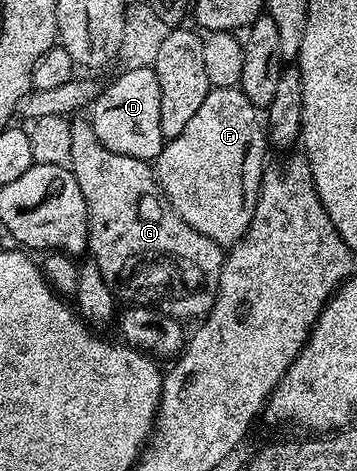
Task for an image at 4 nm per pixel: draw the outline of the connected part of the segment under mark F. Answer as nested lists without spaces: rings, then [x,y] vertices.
[[[241,87],[213,88],[200,102],[196,114],[176,134],[176,138],[163,143],[158,159],[152,167],[158,178],[158,186],[171,206],[204,238],[217,240],[223,246],[233,246],[242,239],[252,222],[252,214],[256,210],[256,202],[262,185],[262,173],[267,167],[268,132],[264,127],[263,117],[259,109],[242,93]]]

